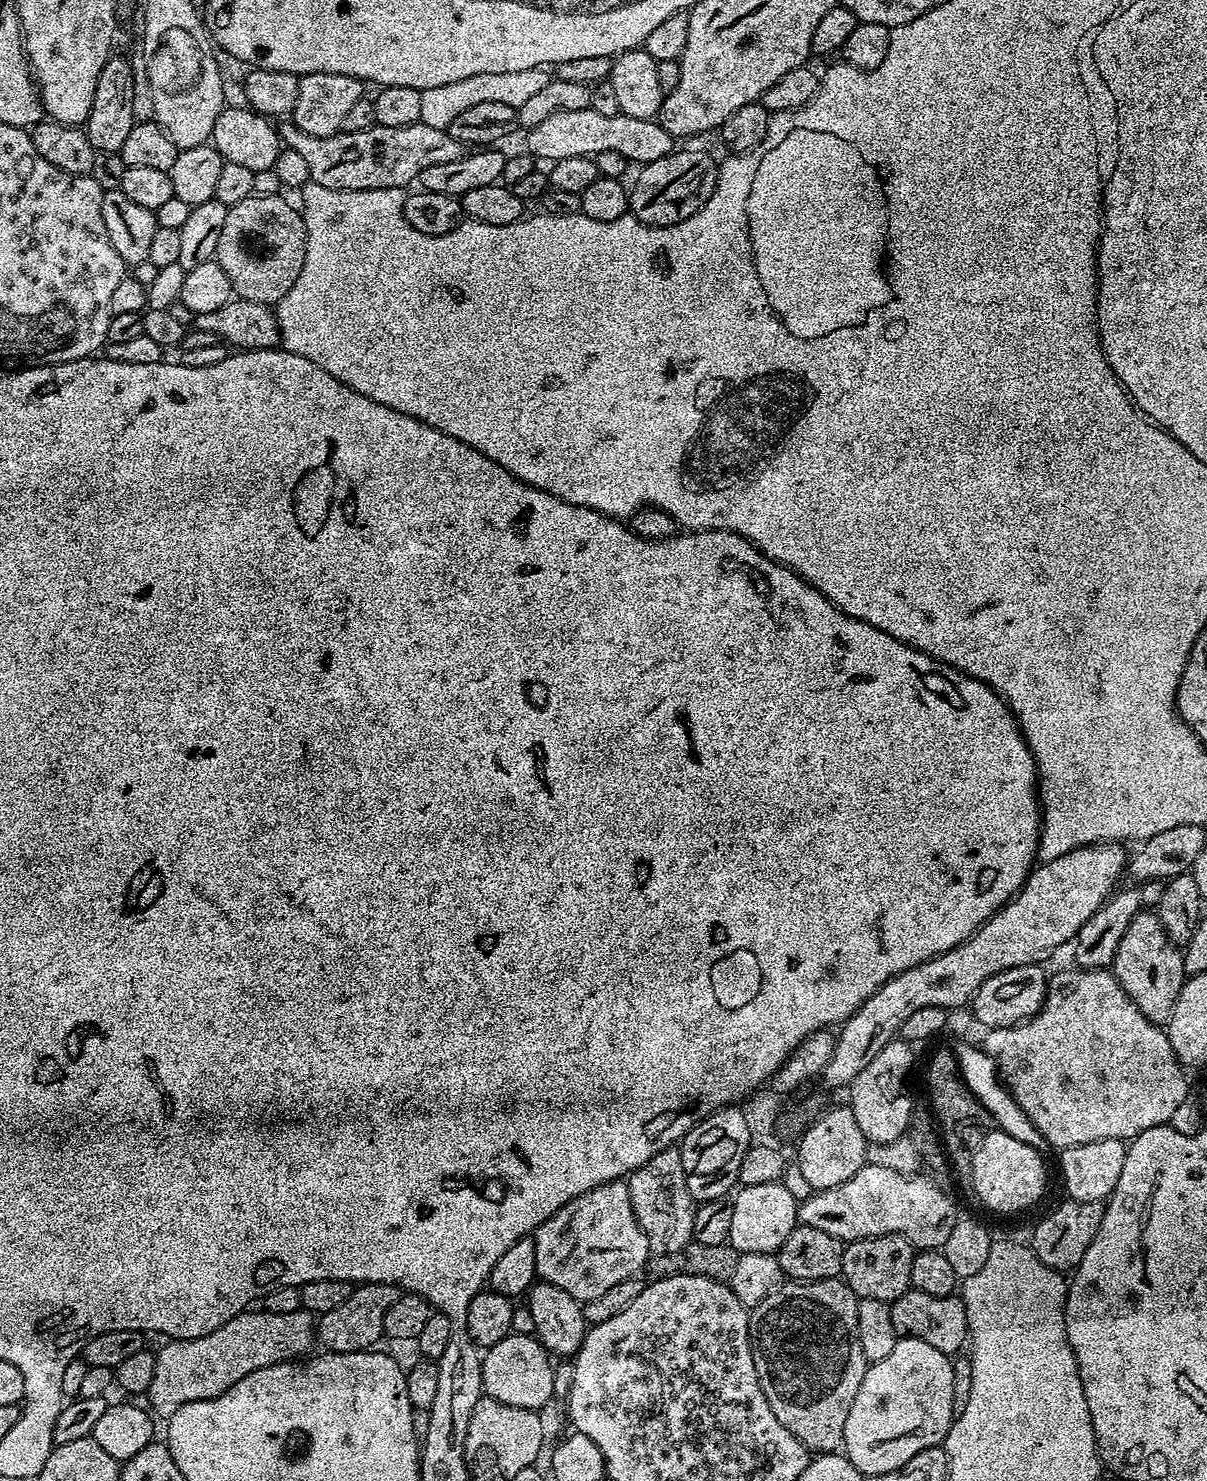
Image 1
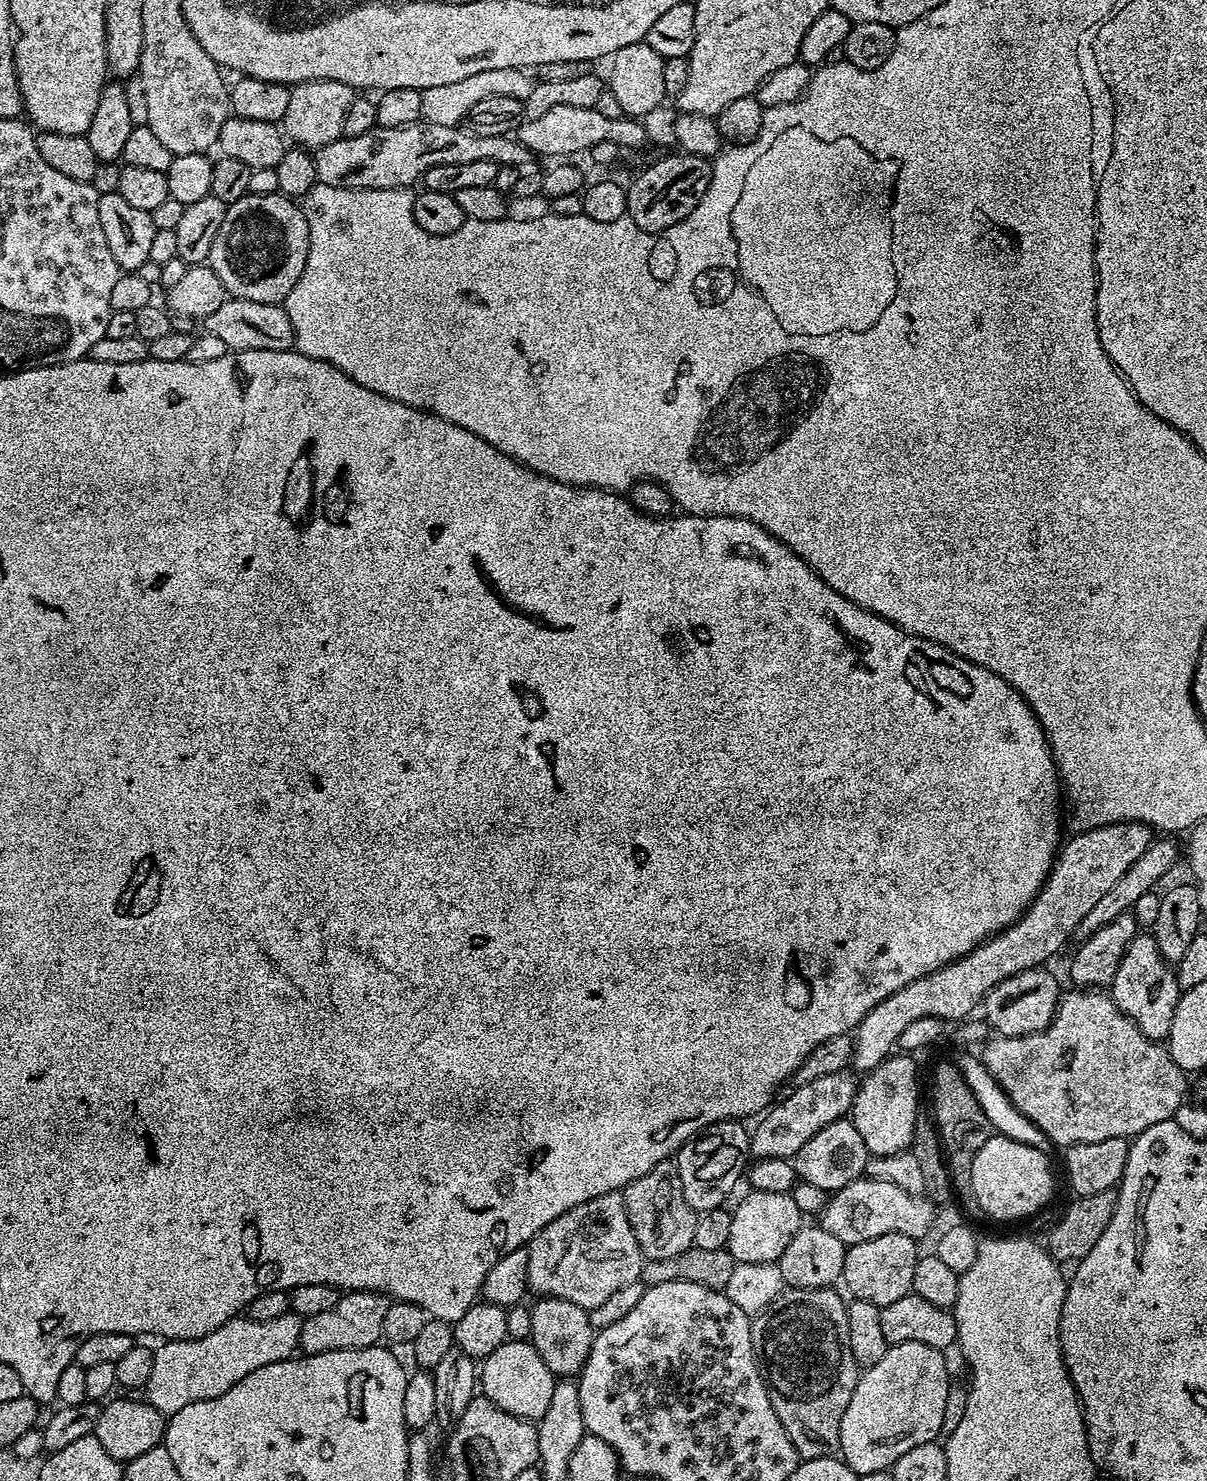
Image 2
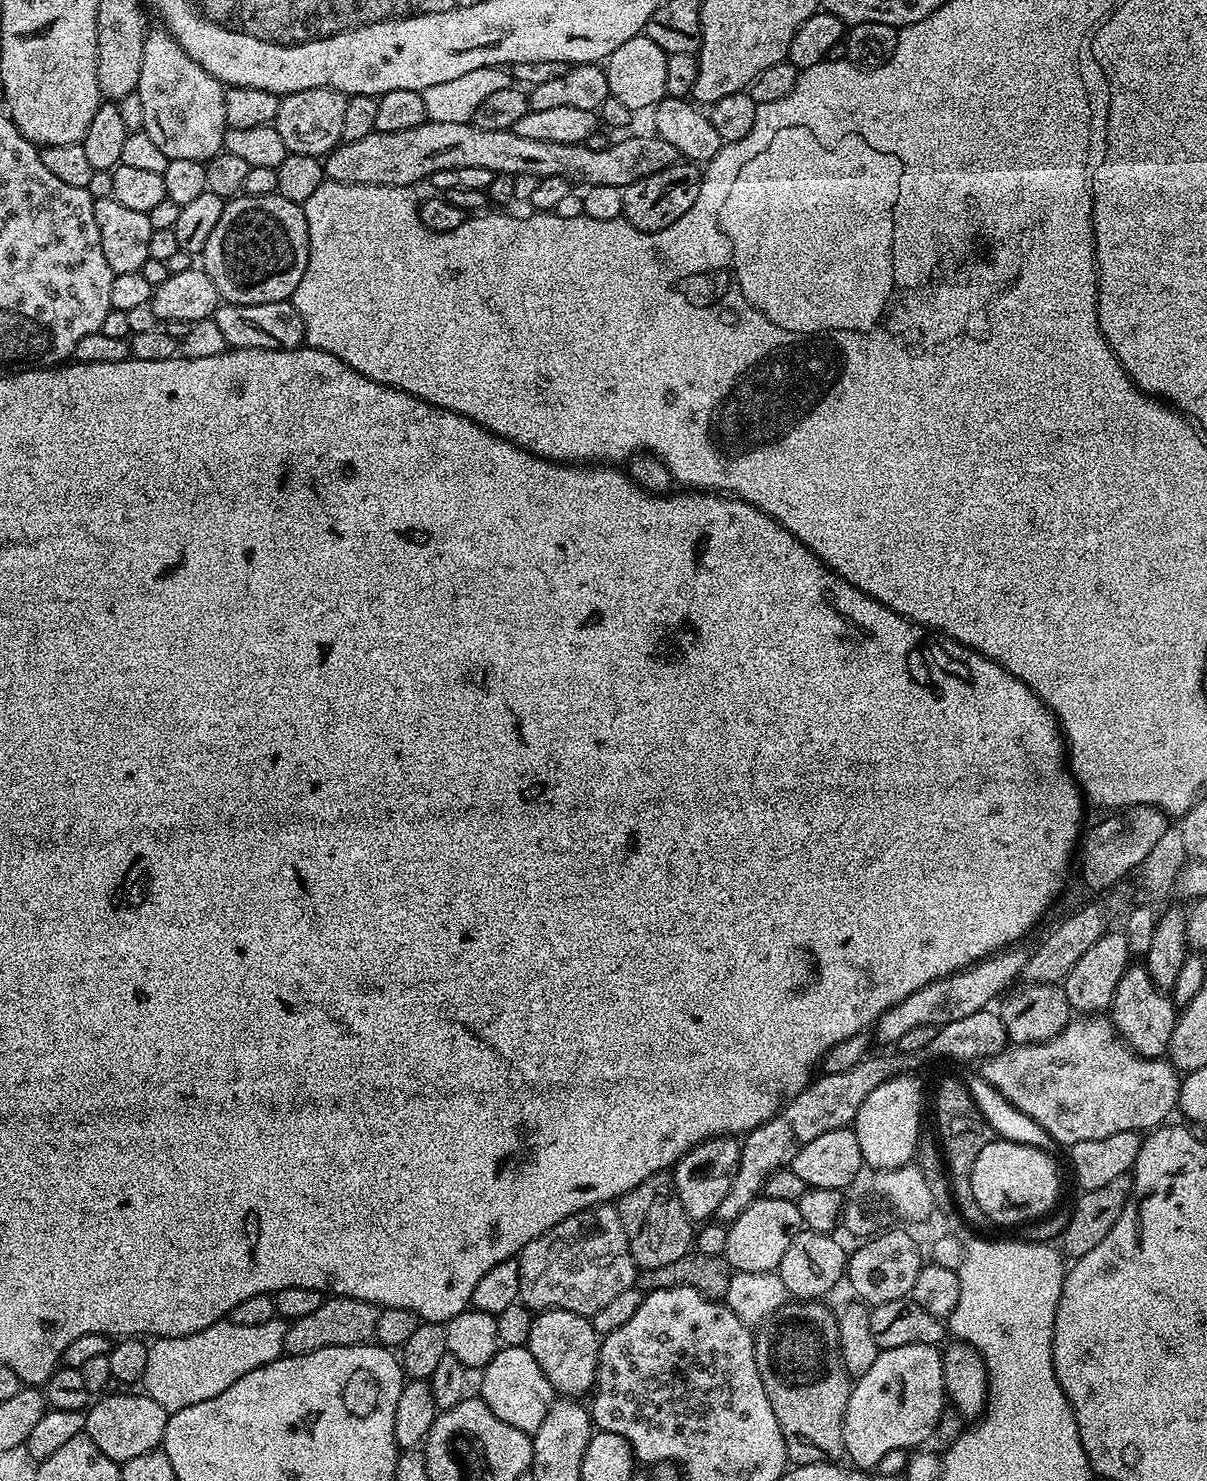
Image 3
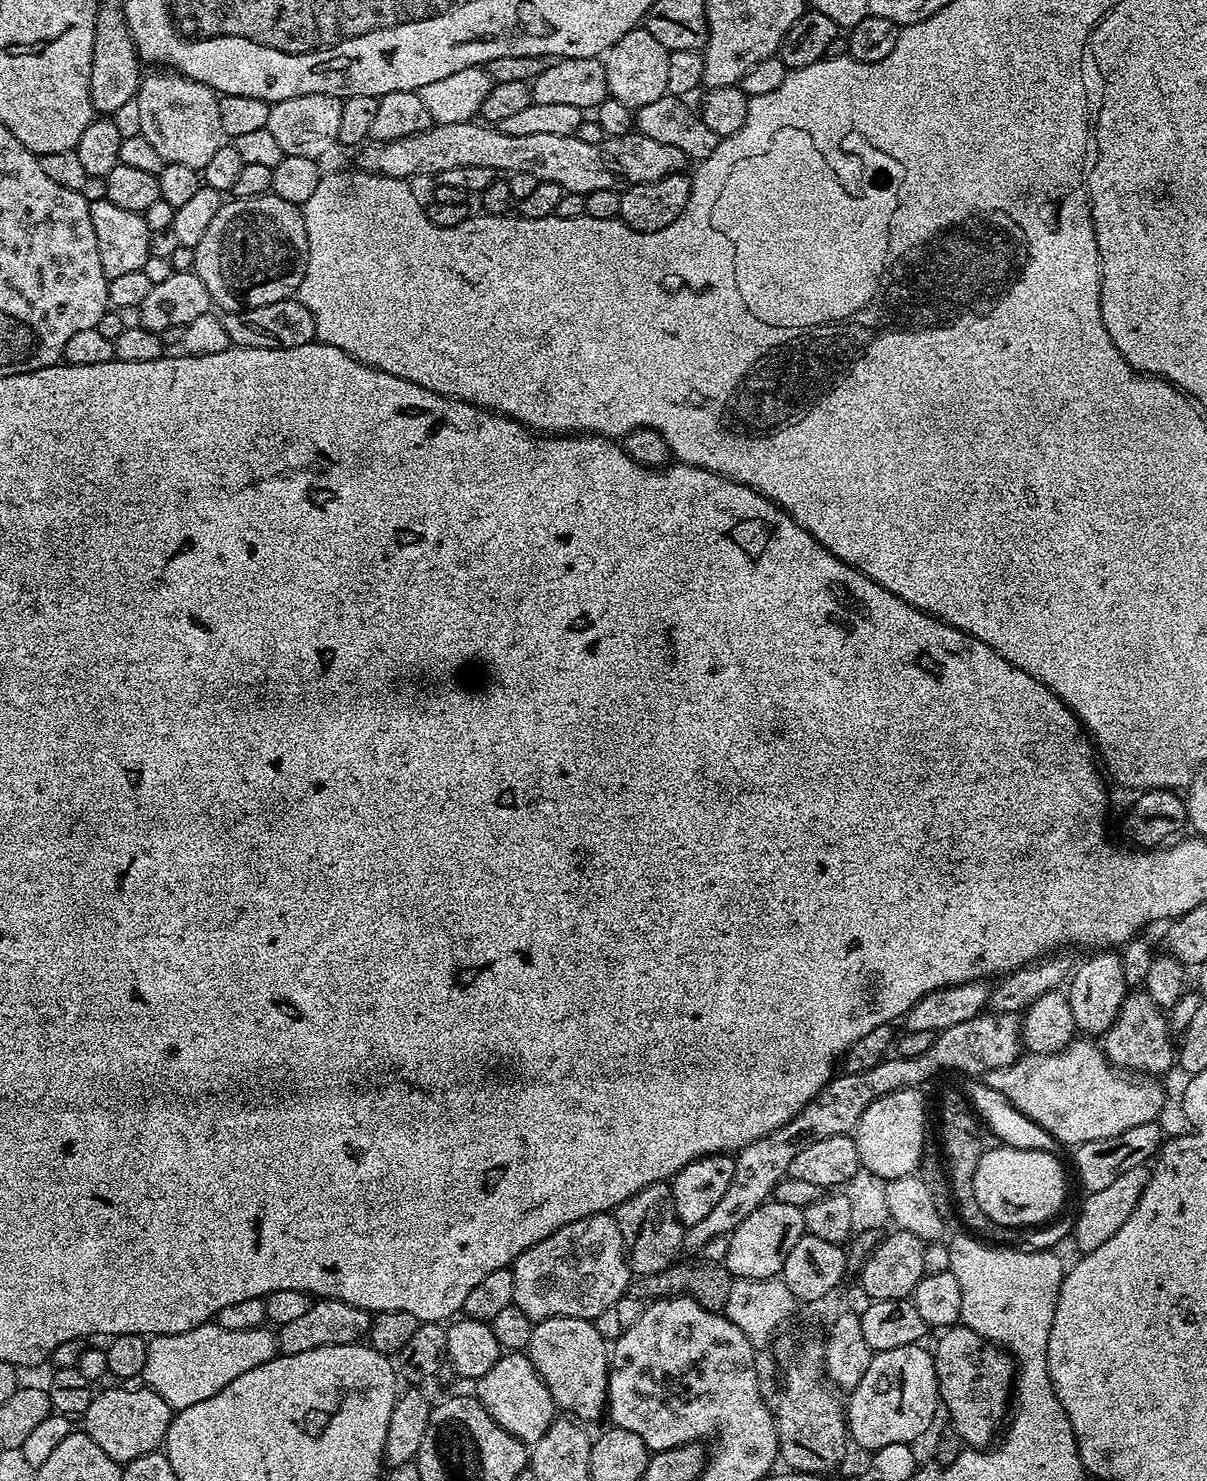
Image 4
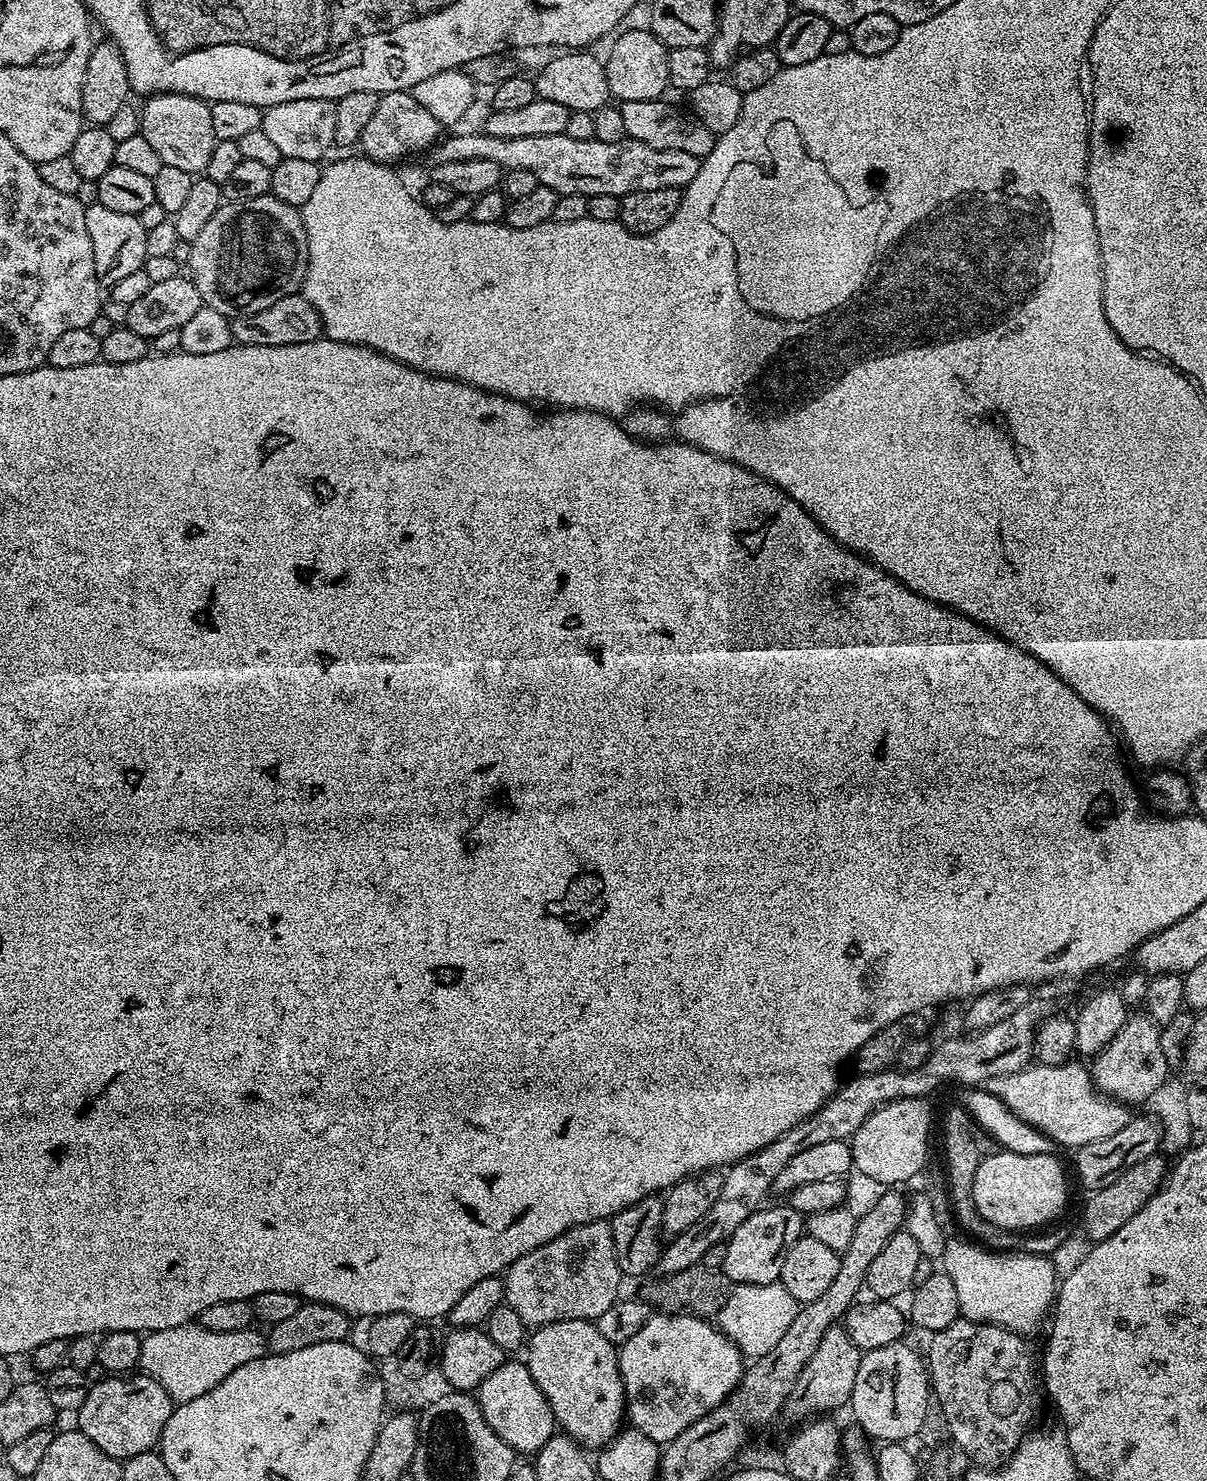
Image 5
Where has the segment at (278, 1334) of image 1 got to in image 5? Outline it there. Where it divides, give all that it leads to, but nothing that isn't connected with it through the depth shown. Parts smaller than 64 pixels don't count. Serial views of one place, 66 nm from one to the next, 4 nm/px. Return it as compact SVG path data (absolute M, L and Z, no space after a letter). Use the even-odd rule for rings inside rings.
M193 1322L174 1326L170 1330L149 1332L142 1339L139 1371L143 1375L154 1378L162 1390L176 1404L185 1404L194 1398L202 1398L222 1378L234 1374L238 1366L246 1366L246 1362L254 1362L268 1352L268 1342L263 1331L256 1332L255 1327L246 1330L234 1330L230 1334L218 1334L214 1330L201 1328Z

